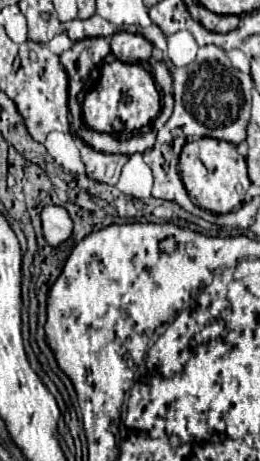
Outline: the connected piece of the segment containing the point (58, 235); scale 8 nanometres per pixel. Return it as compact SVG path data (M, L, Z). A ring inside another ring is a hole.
M46 206L42 210L42 228L46 242L56 248L72 234L72 220L62 206Z

